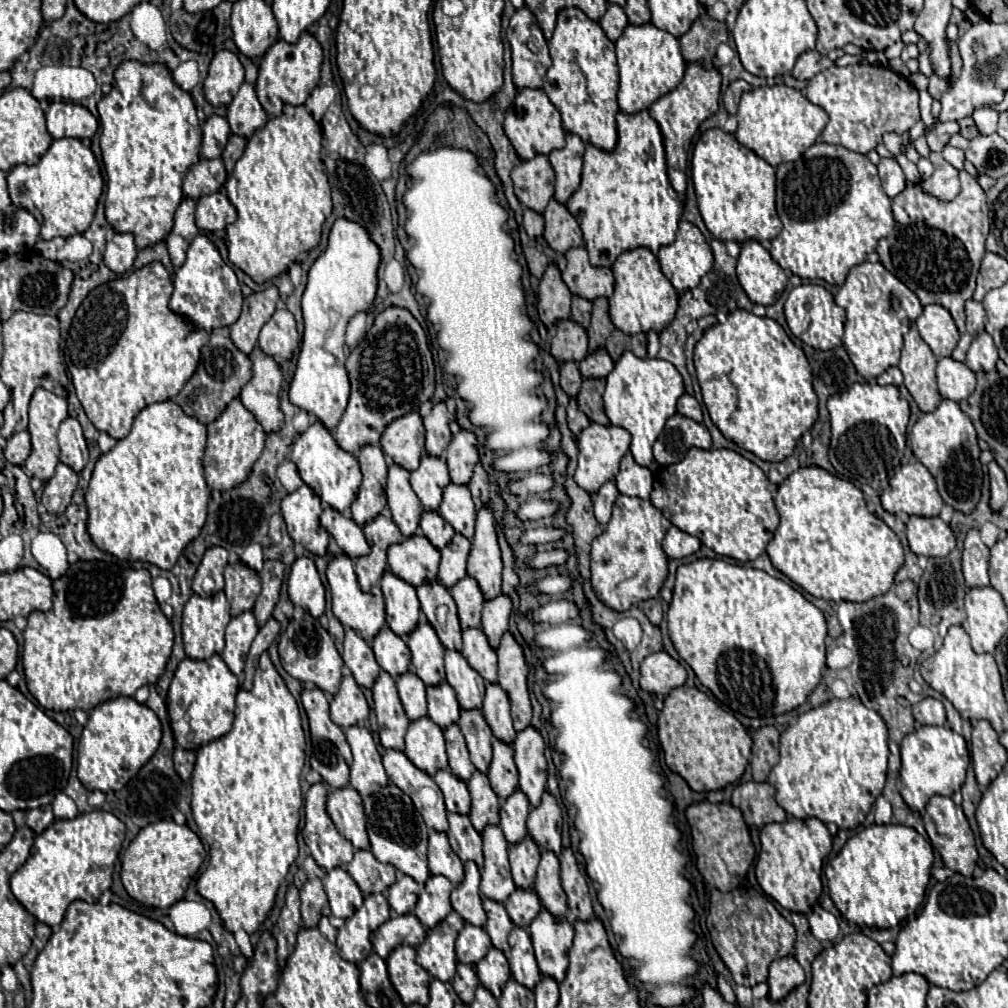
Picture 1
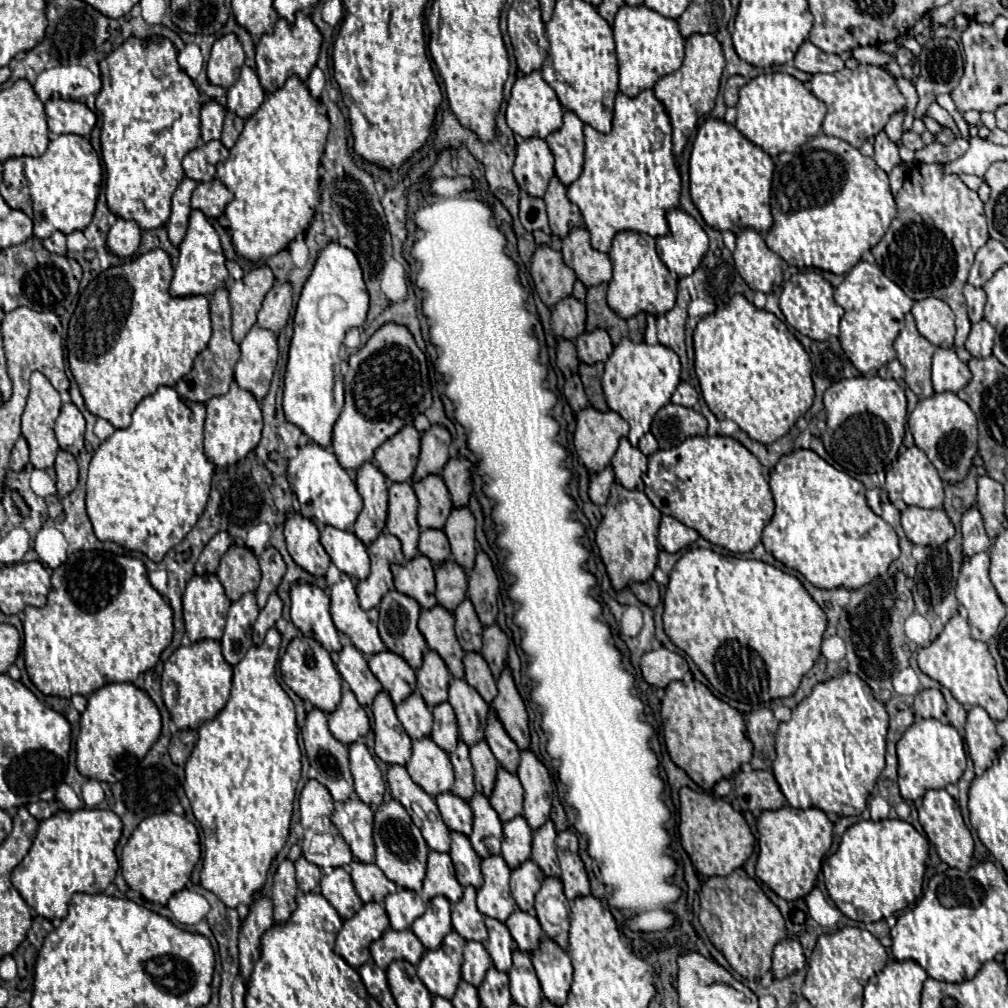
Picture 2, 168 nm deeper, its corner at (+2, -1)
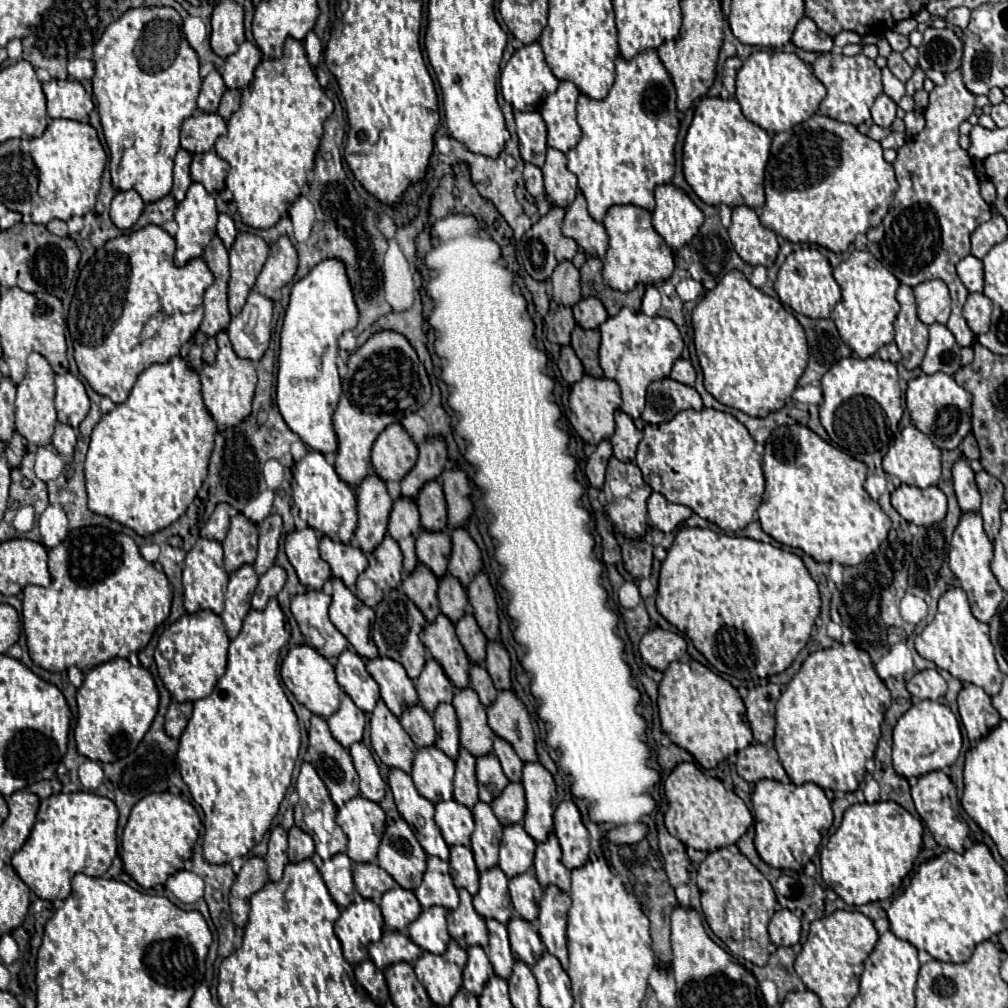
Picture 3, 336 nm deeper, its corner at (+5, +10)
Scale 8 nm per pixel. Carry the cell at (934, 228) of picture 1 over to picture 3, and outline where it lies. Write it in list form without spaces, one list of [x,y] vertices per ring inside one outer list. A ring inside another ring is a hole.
[[[957,70],[957,72],[945,74],[945,84],[933,88],[933,92],[929,94],[929,106],[923,112],[923,116],[927,120],[923,132],[919,132],[911,142],[907,142],[903,148],[897,150],[897,160],[893,162],[893,168],[895,168],[899,188],[897,188],[895,198],[891,202],[889,214],[883,218],[883,222],[877,228],[871,228],[867,232],[869,252],[877,260],[881,260],[883,266],[901,284],[907,284],[913,288],[929,278],[941,278],[947,284],[947,288],[951,292],[951,300],[953,300],[951,318],[947,322],[947,328],[951,330],[951,334],[955,336],[959,346],[969,346],[973,340],[973,332],[969,330],[969,326],[963,318],[963,304],[965,304],[969,292],[961,284],[961,280],[955,272],[955,266],[959,260],[963,260],[969,254],[971,232],[979,224],[983,224],[991,218],[991,206],[979,194],[979,180],[975,176],[973,162],[971,162],[969,154],[957,142],[959,140],[959,124],[973,114],[973,108],[975,108],[975,96],[965,88],[965,84],[961,80],[961,72]]]

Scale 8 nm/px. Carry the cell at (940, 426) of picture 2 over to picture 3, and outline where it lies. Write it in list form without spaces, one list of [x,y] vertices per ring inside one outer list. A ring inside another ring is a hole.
[[[943,372],[931,376],[921,374],[909,382],[905,398],[913,424],[925,432],[939,450],[957,450],[963,438],[971,432],[971,396],[953,380],[953,376]]]

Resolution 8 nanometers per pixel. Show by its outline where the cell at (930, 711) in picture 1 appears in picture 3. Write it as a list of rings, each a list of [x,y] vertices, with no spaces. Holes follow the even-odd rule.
[[[921,670],[907,682],[907,690],[919,700],[939,700],[947,692],[947,682],[937,670]]]

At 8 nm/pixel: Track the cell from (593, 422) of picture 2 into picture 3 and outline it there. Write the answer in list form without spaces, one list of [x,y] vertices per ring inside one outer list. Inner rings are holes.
[[[583,376],[577,384],[573,384],[571,388],[571,396],[569,396],[569,408],[571,408],[571,426],[577,430],[577,434],[581,436],[581,440],[585,444],[597,446],[601,440],[609,440],[615,432],[615,410],[621,408],[621,392],[619,386],[613,380],[607,378],[591,378],[591,376]]]

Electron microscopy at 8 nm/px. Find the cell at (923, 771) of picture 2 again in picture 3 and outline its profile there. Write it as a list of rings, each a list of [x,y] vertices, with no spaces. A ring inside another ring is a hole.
[[[921,700],[913,704],[893,728],[893,768],[901,778],[919,778],[923,774],[953,766],[961,752],[961,728],[949,706]]]

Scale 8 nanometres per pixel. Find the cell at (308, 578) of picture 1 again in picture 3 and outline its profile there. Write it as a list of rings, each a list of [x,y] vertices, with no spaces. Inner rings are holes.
[[[307,590],[291,600],[291,612],[307,643],[325,658],[337,658],[349,642],[329,620],[329,604],[331,596],[323,590]]]

